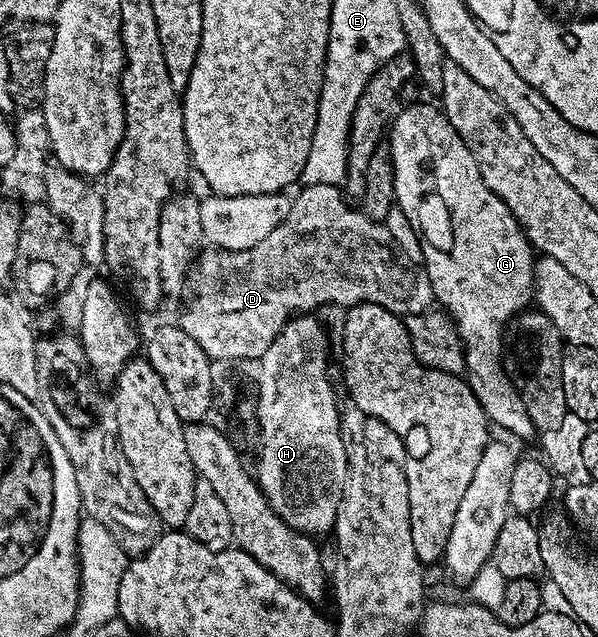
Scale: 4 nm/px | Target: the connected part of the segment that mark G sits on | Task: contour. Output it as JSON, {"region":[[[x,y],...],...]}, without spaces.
{"region":[[[431,105],[400,108],[390,122],[389,152],[395,176],[395,205],[425,242],[421,258],[423,257],[423,265],[427,268],[426,284],[434,300],[436,297],[444,305],[442,308],[449,314],[454,330],[462,342],[465,380],[475,392],[475,398],[481,403],[488,422],[492,426],[500,425],[505,432],[527,441],[531,436],[536,436],[537,430],[535,424],[528,419],[519,393],[501,368],[499,336],[502,333],[504,336],[505,326],[512,318],[528,308],[527,297],[529,301],[529,294],[533,289],[533,246],[499,197],[485,187],[473,155],[456,135],[455,129],[447,121],[446,113],[436,106],[435,109]]]}

